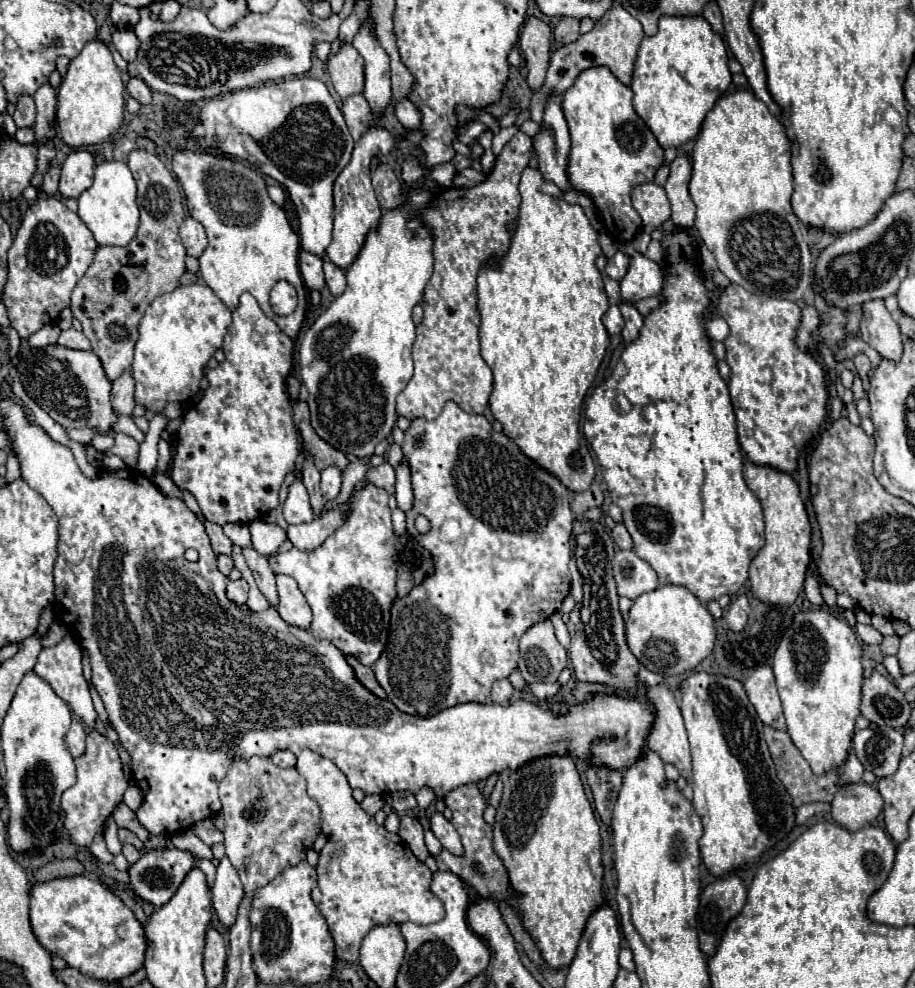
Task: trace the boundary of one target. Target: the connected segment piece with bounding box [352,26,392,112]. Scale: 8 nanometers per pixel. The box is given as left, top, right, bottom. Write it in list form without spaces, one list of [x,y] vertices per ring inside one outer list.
[[[362,26],[360,32],[354,36],[352,46],[364,58],[364,98],[372,106],[372,110],[384,110],[392,102],[390,92],[390,58],[382,50],[378,38],[370,36],[368,26]]]

